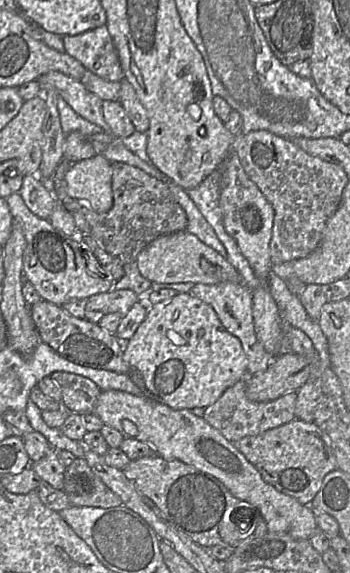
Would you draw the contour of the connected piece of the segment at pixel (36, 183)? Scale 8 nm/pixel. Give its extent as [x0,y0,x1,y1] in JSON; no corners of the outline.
[18,174,63,219]

